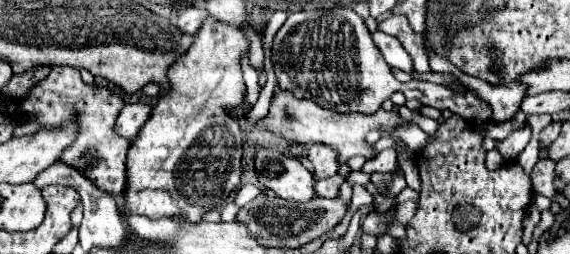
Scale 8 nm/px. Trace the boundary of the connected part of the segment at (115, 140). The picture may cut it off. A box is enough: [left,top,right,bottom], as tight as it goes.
[18,67,128,195]

